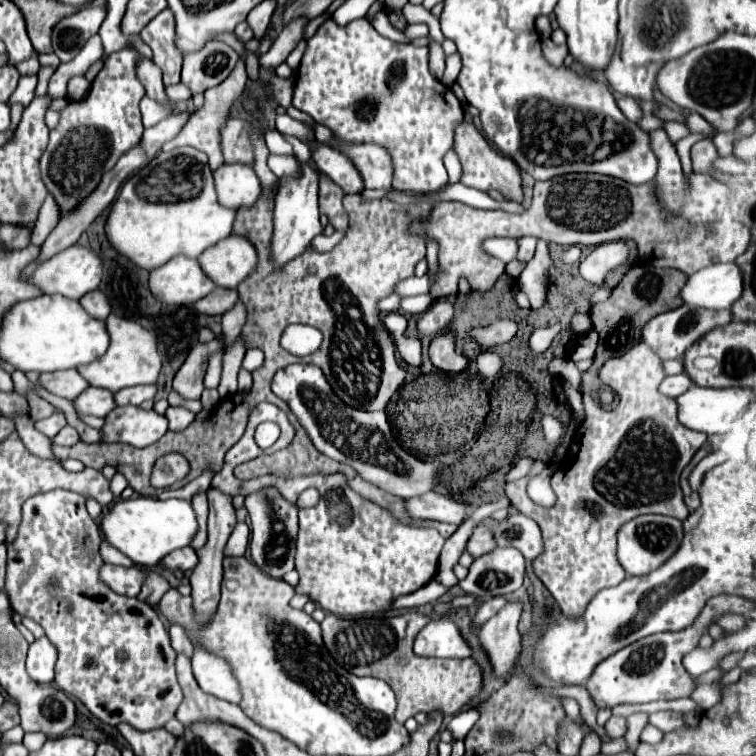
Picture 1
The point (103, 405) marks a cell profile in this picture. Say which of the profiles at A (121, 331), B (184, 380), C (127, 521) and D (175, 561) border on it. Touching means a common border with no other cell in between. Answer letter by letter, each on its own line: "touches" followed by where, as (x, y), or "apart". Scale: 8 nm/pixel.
A: touches (102, 388)
B: apart
C: apart
D: apart

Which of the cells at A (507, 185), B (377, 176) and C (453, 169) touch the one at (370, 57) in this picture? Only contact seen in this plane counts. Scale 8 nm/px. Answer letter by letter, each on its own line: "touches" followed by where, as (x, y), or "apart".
A: touches (453, 132)
B: touches (349, 141)
C: touches (445, 166)

